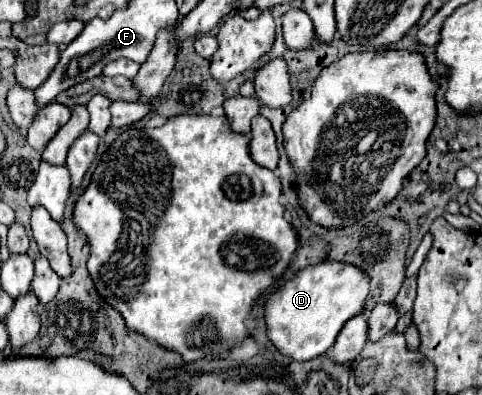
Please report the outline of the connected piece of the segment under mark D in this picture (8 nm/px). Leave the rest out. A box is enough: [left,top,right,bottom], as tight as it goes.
[266,261,370,361]

